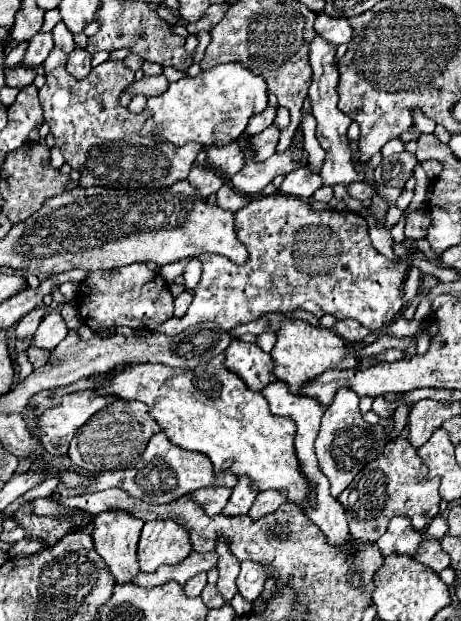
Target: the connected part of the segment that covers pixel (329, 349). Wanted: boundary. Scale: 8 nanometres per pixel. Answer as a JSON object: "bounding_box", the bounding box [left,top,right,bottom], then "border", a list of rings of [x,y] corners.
{"bounding_box":[272,321,358,395],"border":[[[288,321],[284,327],[278,331],[278,341],[272,349],[272,359],[274,359],[274,375],[276,379],[288,383],[290,391],[294,395],[300,395],[300,389],[320,377],[326,369],[352,369],[358,365],[358,359],[350,355],[346,343],[342,337],[338,337],[330,329],[322,327],[310,327],[304,321]]]}

